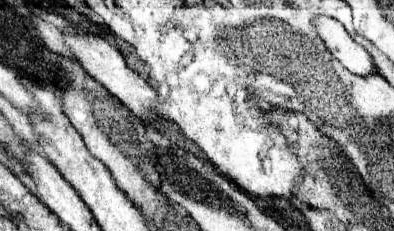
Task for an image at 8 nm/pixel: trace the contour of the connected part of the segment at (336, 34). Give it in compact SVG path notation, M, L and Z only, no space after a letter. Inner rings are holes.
M317 16L315 20L315 30L319 34L319 38L323 40L323 44L327 46L327 50L353 74L359 76L367 76L371 72L375 72L373 66L373 58L367 54L367 50L363 46L359 46L343 28L341 22L337 22L335 18L329 16Z

